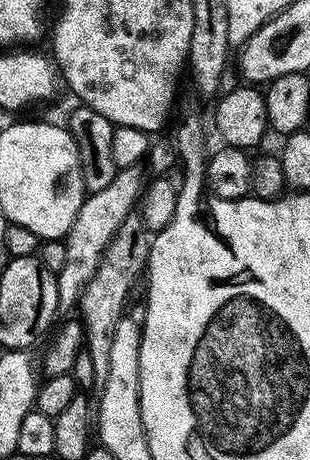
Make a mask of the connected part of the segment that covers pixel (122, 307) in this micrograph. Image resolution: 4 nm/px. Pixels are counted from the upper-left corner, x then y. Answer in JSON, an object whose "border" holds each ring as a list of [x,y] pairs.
{"border":[[[135,212],[125,219],[116,237],[110,242],[105,257],[98,267],[93,281],[86,286],[79,299],[78,312],[85,327],[85,349],[93,360],[95,370],[95,387],[92,396],[99,398],[104,395],[106,382],[109,379],[111,364],[111,348],[119,322],[127,311],[127,299],[139,277],[148,270],[151,259],[151,235],[144,224],[140,212]]]}

